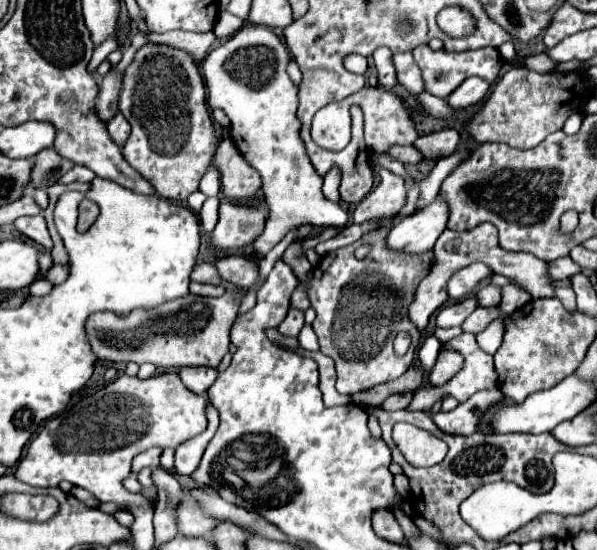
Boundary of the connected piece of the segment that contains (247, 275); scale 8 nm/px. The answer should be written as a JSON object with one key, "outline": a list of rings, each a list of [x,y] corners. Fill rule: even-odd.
{"outline":[[[225,255],[215,263],[219,277],[237,287],[251,287],[257,281],[257,265],[239,255]]]}

